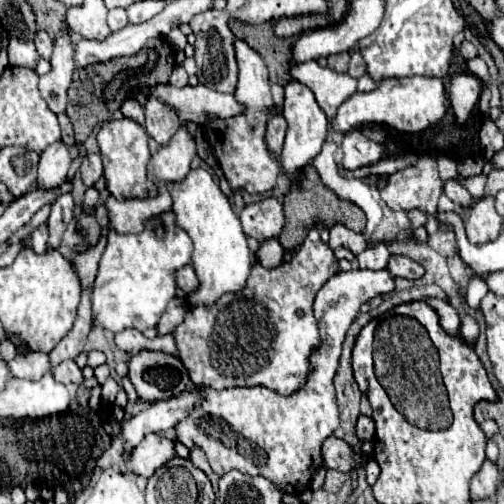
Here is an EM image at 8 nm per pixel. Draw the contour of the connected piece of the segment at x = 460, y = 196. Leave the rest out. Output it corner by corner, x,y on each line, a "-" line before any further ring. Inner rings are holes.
448,179
448,181
446,181
446,185
444,185
444,193
446,193
454,203
458,203
460,207
466,207
466,205
472,203
470,193
468,193
456,179

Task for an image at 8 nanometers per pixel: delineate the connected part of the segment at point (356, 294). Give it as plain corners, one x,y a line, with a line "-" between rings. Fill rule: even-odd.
352,269
348,273
336,273
332,275
322,289
316,293
314,299
314,317
318,321
320,329
320,349
312,353
310,365
312,373
308,375
308,381
292,395
276,395
276,391
270,391
266,387
232,387
232,389
208,389
208,395
204,399
204,405
196,411
190,413
186,421
180,421
176,425
176,437
180,443
184,443
188,449
192,445
202,447
202,451
208,457
208,463
214,473
224,475
230,469
238,469
242,473
250,475
262,475
270,479
278,489
282,489
288,495
302,495
310,487
312,475
322,467
322,455
320,447
326,437
332,435
332,431
338,427
338,407
336,407
336,397
334,397
334,373
338,369
338,359
340,359
340,349
344,343
344,335
352,321
356,319
362,303
370,301
376,295
386,295
394,289
394,279
386,269
372,271
372,269

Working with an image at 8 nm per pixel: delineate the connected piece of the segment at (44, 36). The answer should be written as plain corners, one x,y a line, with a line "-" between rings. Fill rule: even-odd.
38,31
36,33
36,37
34,37
34,43
36,43
36,49
38,49
38,53
40,53
40,57
42,59
50,59
50,55
52,55
52,39
48,37
48,33
46,31

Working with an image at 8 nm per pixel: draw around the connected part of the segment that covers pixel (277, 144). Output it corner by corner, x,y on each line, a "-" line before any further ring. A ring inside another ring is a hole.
278,113
270,117
266,125
266,145
274,157
280,155
280,149
284,145
284,135
286,135
286,119

